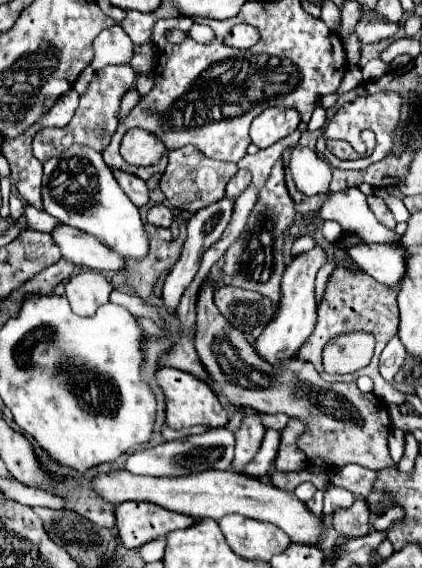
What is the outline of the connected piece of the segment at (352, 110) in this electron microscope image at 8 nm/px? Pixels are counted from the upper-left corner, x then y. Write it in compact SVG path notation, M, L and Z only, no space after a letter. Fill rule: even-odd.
M380 92L380 94L370 94L370 96L364 96L364 98L356 98L352 102L346 102L342 108L336 110L336 114L332 116L332 120L328 122L326 126L326 132L322 138L318 138L318 153L324 156L334 168L346 168L346 170L362 170L378 160L382 160L384 156L388 156L388 152L392 152L393 144L392 136L398 128L402 120L402 98L400 94L396 92ZM362 130L372 130L376 136L376 147L372 156L366 156L366 158L358 158L358 160L352 160L352 162L342 162L340 158L336 158L332 152L328 152L326 147L326 138L334 138L334 140L346 140L350 142L354 148L358 148L358 138L360 138L360 132Z

